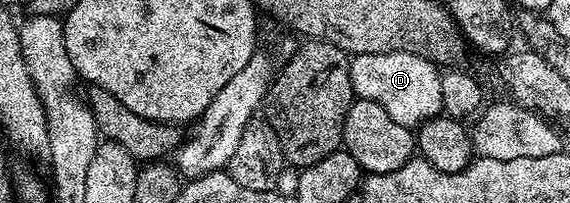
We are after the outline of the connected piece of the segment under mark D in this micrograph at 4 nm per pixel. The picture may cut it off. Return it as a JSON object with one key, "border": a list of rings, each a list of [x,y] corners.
{"border":[[[388,51],[354,55],[349,61],[353,94],[358,99],[375,101],[399,125],[416,129],[428,119],[442,114],[443,93],[439,93],[442,72],[438,64],[410,51]]]}

